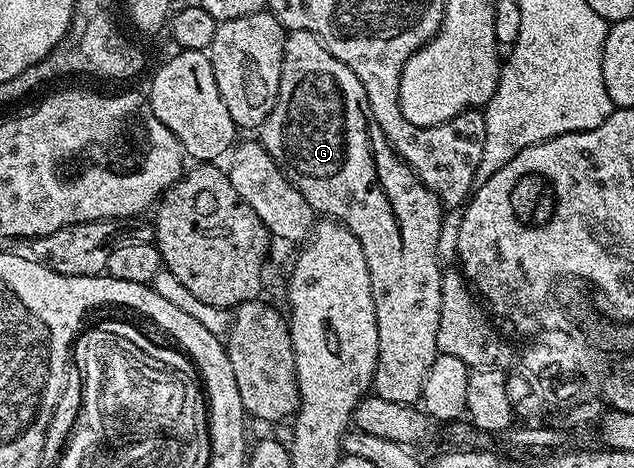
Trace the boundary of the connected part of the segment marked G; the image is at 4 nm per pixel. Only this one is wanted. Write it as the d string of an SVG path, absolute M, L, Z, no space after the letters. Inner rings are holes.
M297 29L287 32L283 42L281 82L277 102L261 126L261 142L277 166L316 210L327 208L326 215L338 220L361 242L373 290L377 314L377 366L374 395L399 404L418 405L423 398L429 366L441 355L437 346L437 326L441 322L441 282L444 269L439 259L439 235L445 206L415 176L385 138L371 114L365 86L313 34Z

